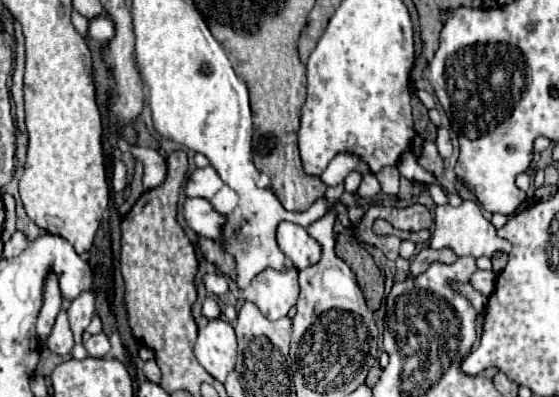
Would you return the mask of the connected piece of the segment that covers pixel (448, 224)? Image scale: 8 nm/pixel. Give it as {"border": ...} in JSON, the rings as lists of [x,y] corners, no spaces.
{"border":[[[463,201],[459,207],[451,207],[451,205],[441,205],[435,209],[435,229],[429,241],[431,249],[443,249],[443,247],[451,247],[457,255],[473,255],[473,257],[491,257],[497,251],[509,253],[511,251],[511,243],[507,239],[497,237],[495,227],[491,225],[491,221],[487,221],[479,209],[479,205],[475,201]]]}

